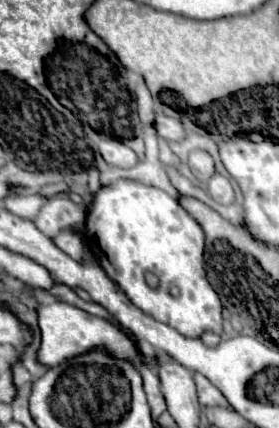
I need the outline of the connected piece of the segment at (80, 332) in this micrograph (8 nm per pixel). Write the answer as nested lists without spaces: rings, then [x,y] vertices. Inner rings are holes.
[[[51,303],[51,305],[39,305],[37,307],[39,317],[39,329],[41,329],[41,345],[37,349],[37,361],[45,367],[55,367],[63,363],[65,359],[71,359],[75,355],[81,355],[89,349],[107,349],[111,355],[119,359],[135,361],[135,347],[127,335],[123,335],[117,327],[107,323],[101,317],[95,317],[83,309],[77,309],[69,303]]]

